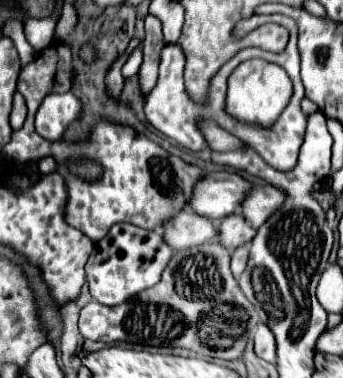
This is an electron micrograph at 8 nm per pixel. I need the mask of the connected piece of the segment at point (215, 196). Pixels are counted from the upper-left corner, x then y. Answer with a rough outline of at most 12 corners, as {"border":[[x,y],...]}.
{"border":[[206,173],[194,213],[216,223],[238,211],[252,185],[236,173]]}

